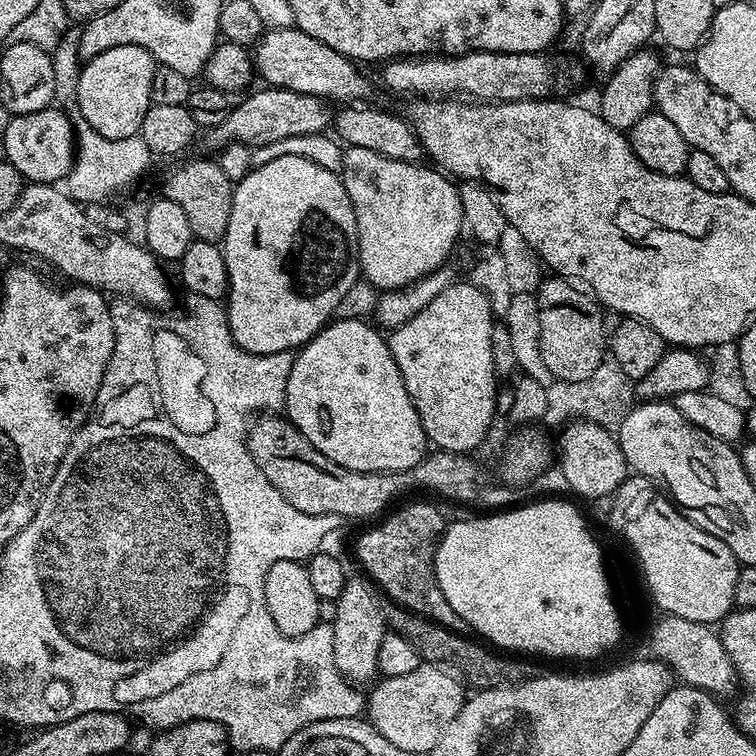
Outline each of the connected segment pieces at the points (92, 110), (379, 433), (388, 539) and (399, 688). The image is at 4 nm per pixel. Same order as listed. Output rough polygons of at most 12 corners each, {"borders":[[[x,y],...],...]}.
{"borders":[[[114,46],[80,69],[81,116],[104,138],[139,133],[158,65]],[[333,319],[295,353],[287,419],[351,472],[430,448],[387,339]],[[424,500],[361,534],[389,601],[467,633],[436,577],[446,519]],[[421,662],[383,677],[367,719],[409,754],[427,754],[458,718],[465,685]]]}

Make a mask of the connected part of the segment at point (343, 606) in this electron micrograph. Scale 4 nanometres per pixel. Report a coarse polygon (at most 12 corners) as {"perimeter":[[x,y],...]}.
{"perimeter":[[349,575],[336,600],[334,663],[377,679],[386,631],[377,589]]}

